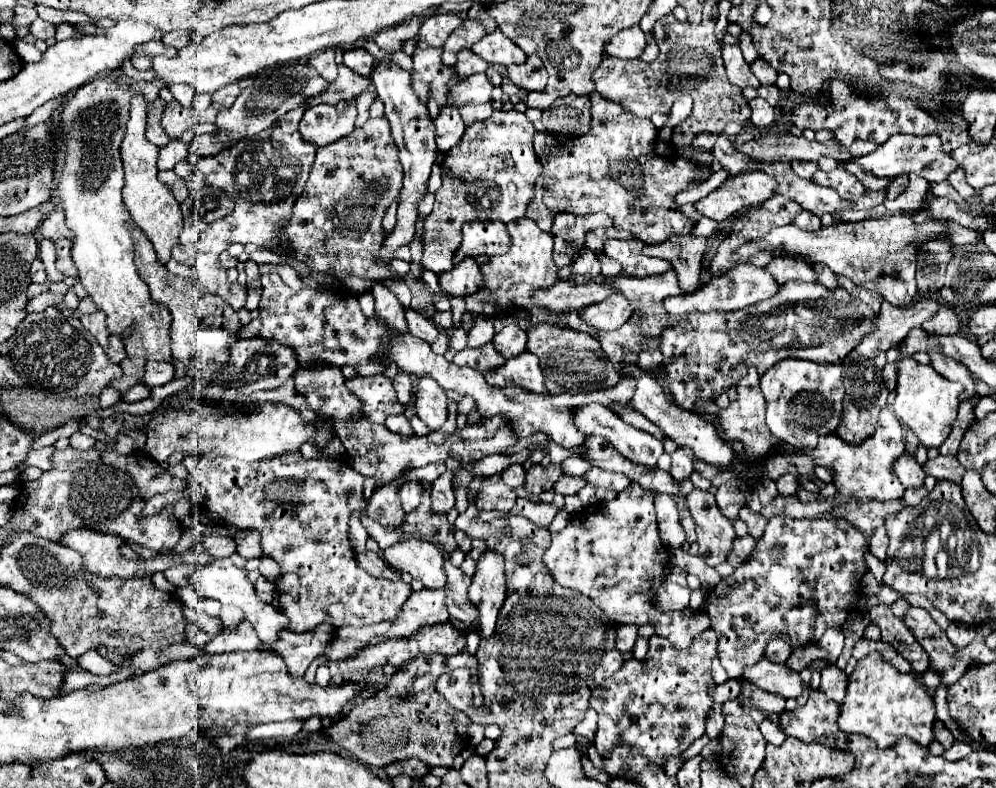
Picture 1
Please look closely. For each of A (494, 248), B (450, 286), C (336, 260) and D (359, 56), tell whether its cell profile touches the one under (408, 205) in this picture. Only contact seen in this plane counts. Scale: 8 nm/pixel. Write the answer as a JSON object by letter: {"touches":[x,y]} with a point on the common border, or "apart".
{"A":"apart","B":"apart","C":{"touches":[398,161]},"D":{"touches":[373,69]}}

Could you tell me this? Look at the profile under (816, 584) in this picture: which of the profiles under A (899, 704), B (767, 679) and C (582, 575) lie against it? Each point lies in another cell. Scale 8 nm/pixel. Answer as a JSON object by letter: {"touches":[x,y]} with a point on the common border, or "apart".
{"A":"apart","B":{"touches":[751,665]},"C":{"touches":[709,619]}}

